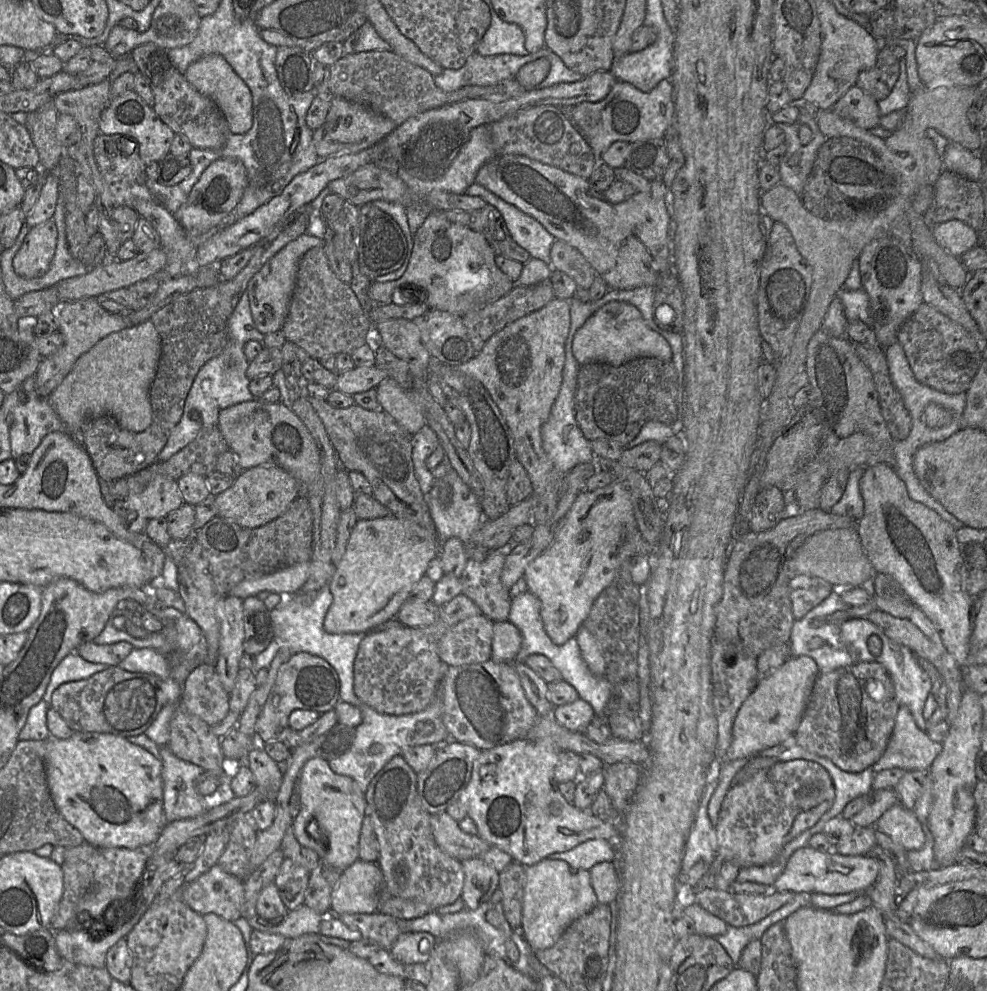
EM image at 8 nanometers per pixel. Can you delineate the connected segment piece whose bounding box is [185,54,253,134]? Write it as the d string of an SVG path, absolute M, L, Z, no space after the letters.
M219 54L206 55L186 70L187 81L201 94L211 98L225 116L231 134L245 134L253 125L252 94L246 83Z

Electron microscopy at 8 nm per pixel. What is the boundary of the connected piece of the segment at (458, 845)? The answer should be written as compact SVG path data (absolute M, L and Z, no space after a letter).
M446 810L430 815L430 825L437 845L459 861L481 858L491 848L479 835L465 833Z

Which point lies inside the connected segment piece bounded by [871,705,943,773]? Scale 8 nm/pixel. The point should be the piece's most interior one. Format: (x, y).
(909, 748)

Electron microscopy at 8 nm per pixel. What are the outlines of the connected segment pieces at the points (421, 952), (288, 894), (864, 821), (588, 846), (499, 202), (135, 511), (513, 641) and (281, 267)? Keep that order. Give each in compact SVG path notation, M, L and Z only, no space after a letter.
M403 932L389 950L400 963L425 964L438 940L427 932Z
M284 858L273 882L288 910L294 910L304 904L309 874L306 869L295 864L289 858Z
M893 789L872 790L868 804L850 820L858 828L874 826L892 806L900 802Z
M590 839L568 851L554 853L547 858L563 860L574 868L590 870L599 862L612 862L615 857L614 848L613 841Z
M472 184L464 193L480 197L487 204L497 208L513 240L524 248L531 258L551 265L550 251L556 239L540 222L479 184Z
M156 477L141 492L117 499L112 509L133 533L145 533L148 522L166 517L184 504L177 481Z
M510 621L494 622L491 660L511 663L521 648L522 635L520 630Z
M307 233L288 243L251 278L246 294L256 329L263 335L282 329L295 288L298 263L302 256L314 247L322 245L322 240Z

